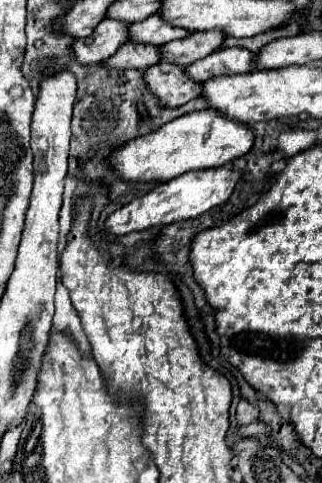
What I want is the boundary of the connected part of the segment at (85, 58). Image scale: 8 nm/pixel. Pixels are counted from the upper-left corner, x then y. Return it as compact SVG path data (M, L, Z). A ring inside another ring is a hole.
M105 18L89 38L77 38L71 44L71 52L79 64L99 64L117 52L123 42L127 42L127 24Z

